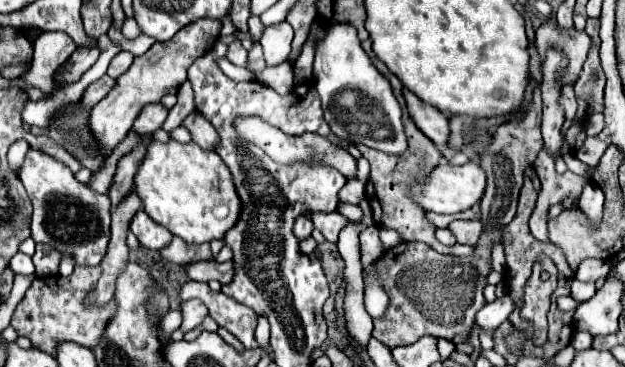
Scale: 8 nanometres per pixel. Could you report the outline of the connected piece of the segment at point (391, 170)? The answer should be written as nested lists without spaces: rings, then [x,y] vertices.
[[[419,129],[407,131],[407,139],[409,139],[409,149],[401,157],[381,153],[381,151],[369,149],[365,145],[357,145],[361,155],[371,163],[369,183],[373,185],[375,193],[367,193],[367,197],[371,203],[373,219],[377,221],[377,225],[397,229],[401,233],[401,237],[405,237],[405,241],[423,241],[437,253],[455,253],[459,257],[471,257],[475,247],[467,247],[467,245],[459,245],[459,243],[453,247],[441,245],[435,239],[435,227],[425,219],[425,211],[417,209],[417,205],[413,205],[413,201],[409,201],[409,197],[405,197],[405,177],[417,177],[417,173],[429,173],[429,169],[433,169],[433,165],[437,165],[441,159],[441,153],[435,149],[433,141],[429,141]]]

